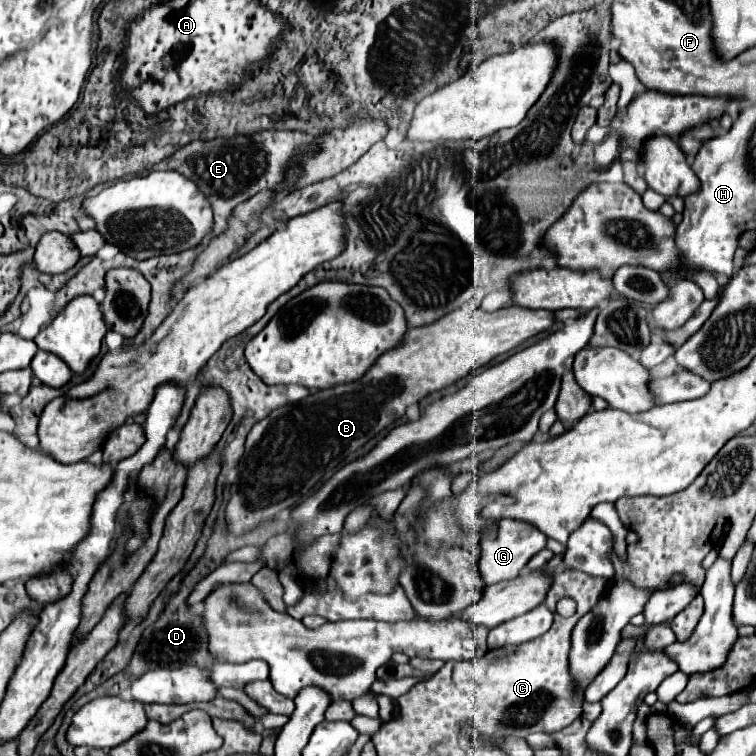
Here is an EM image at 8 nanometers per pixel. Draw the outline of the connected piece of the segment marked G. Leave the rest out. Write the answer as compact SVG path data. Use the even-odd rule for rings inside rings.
M510 518L498 520L496 536L492 536L492 530L488 532L488 528L484 528L480 540L480 576L484 584L496 584L516 578L520 570L526 566L526 562L544 546L546 546L546 536L540 534L540 530L536 530L534 526L528 526L526 522L520 520L510 520Z

